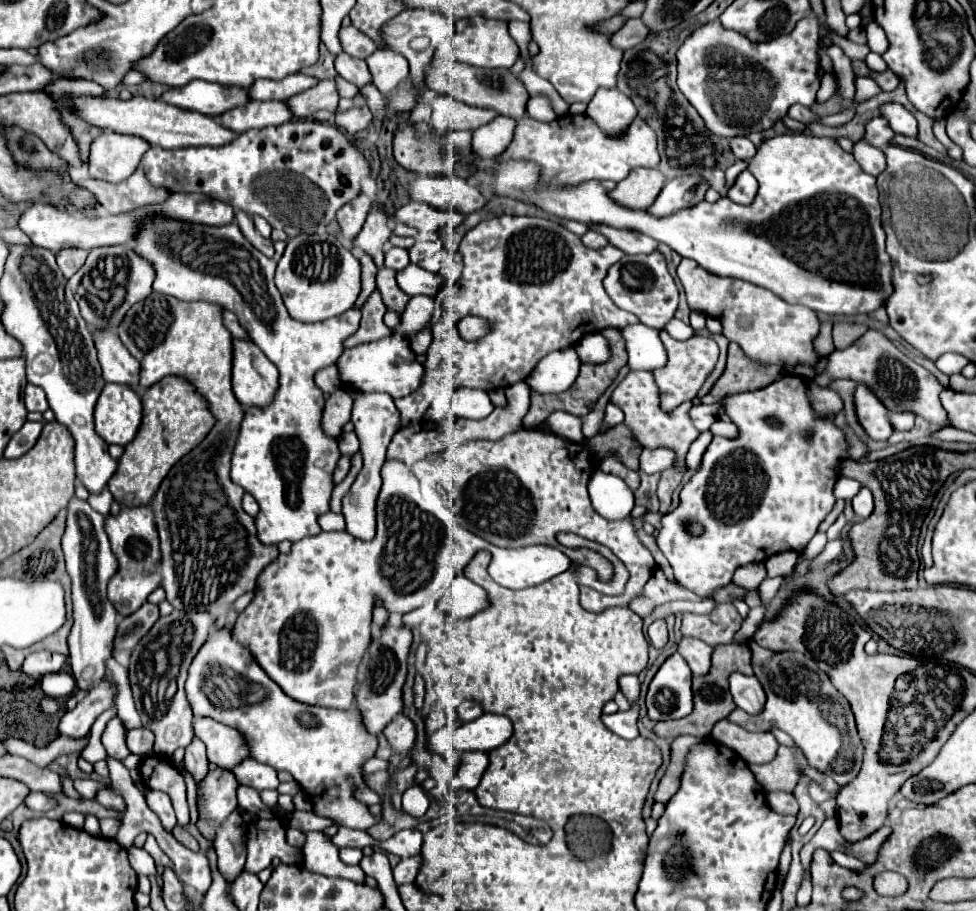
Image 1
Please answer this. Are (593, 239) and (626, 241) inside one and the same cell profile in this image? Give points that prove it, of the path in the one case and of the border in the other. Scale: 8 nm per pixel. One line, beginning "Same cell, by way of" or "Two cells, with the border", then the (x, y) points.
Two cells, with the border (590, 228), (592, 230), (597, 230), (598, 232), (604, 234), (604, 236), (608, 238), (608, 240), (610, 241), (610, 244)

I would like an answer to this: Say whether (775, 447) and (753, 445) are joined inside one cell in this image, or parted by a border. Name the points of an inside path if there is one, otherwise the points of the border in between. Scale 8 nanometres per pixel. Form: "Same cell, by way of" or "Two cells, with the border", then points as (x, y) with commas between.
Same cell, by way of (755, 443)

